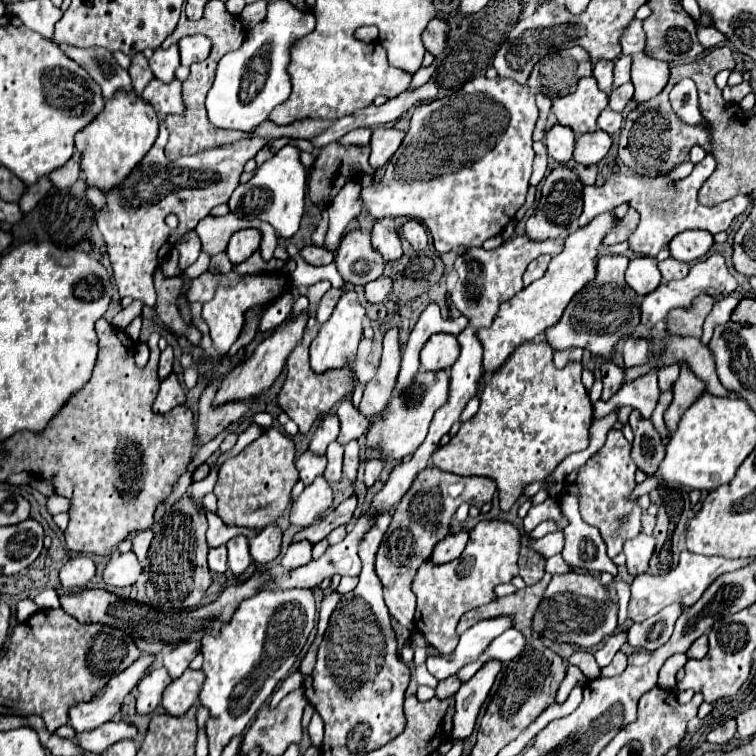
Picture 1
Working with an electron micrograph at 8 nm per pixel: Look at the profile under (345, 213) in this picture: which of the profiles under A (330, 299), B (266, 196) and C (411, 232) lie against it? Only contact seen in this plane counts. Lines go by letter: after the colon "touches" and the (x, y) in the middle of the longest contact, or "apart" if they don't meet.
A: apart
B: apart
C: apart

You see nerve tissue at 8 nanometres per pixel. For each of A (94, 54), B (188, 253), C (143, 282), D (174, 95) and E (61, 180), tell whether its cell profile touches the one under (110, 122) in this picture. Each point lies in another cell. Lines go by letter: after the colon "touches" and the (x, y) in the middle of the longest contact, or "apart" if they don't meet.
A: touches (117, 90)
B: apart
C: touches (138, 163)
D: touches (151, 105)
E: touches (79, 161)

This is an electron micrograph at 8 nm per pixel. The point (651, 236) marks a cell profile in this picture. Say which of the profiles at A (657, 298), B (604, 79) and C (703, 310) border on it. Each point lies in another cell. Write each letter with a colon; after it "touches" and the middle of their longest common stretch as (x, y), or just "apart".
A: apart
B: apart
C: apart

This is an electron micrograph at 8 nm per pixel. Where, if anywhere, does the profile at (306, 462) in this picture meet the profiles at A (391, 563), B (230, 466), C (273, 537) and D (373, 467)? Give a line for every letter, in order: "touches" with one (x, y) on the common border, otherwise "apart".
A: apart
B: touches (296, 468)
C: apart
D: apart

